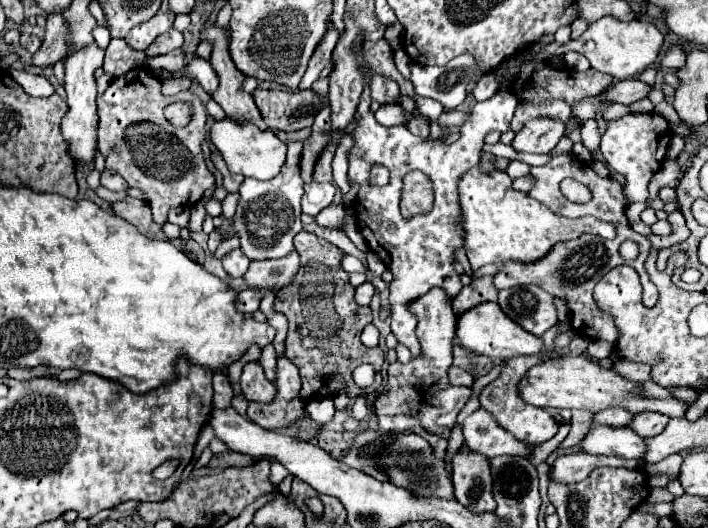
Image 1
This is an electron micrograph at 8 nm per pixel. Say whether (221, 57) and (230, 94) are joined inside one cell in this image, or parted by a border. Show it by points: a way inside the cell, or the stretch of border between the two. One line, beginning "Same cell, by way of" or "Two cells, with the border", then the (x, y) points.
Same cell, by way of (227, 81)

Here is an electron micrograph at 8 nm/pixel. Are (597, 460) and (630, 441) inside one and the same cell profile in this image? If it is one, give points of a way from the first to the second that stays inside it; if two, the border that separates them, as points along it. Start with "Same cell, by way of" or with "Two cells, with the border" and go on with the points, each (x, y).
Two cells, with the border (580, 450), (595, 455), (615, 456), (618, 458), (642, 461)

